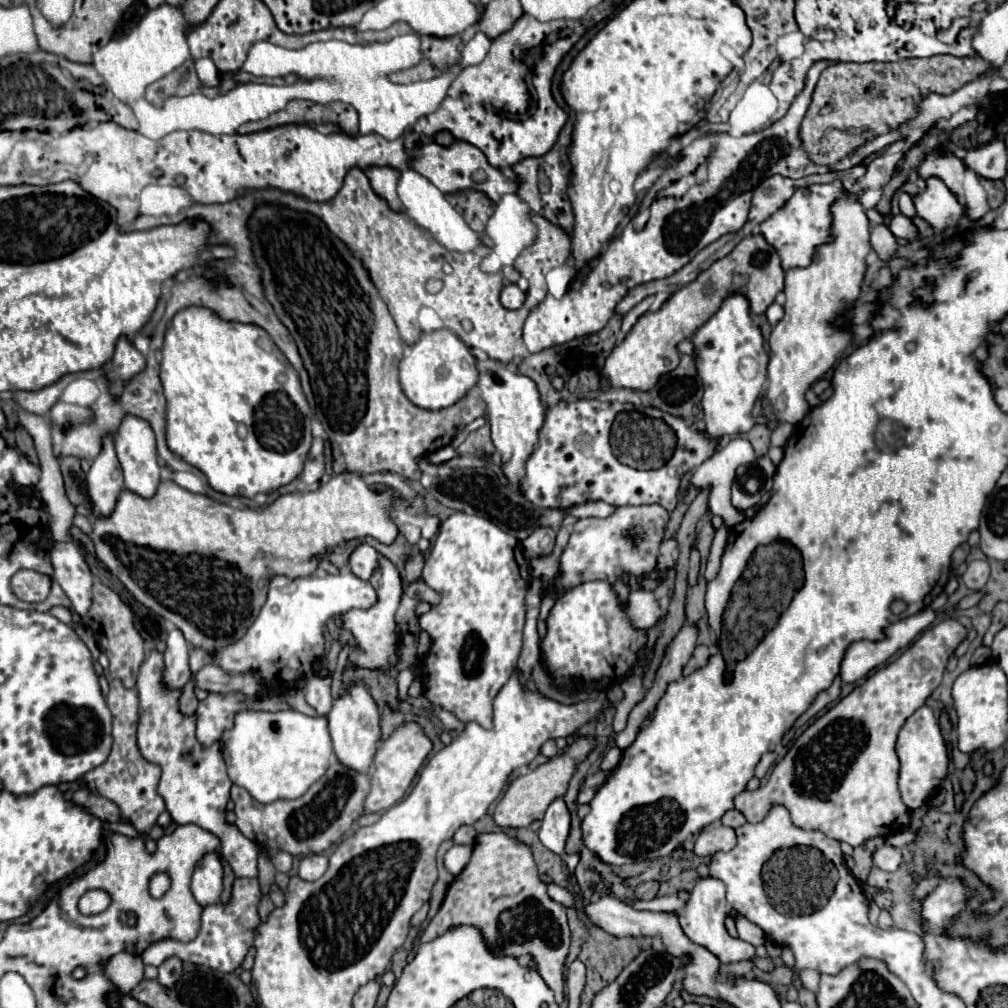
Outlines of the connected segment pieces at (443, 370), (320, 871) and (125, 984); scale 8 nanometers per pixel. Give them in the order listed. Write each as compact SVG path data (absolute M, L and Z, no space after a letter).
M446 329L424 333L410 353L400 361L400 385L404 395L420 409L440 411L458 403L478 383L476 359L470 349Z
M310 855L300 861L300 879L304 881L316 881L324 875L328 869L328 857L326 855Z
M122 951L104 963L104 975L126 995L144 979L144 963L138 955Z

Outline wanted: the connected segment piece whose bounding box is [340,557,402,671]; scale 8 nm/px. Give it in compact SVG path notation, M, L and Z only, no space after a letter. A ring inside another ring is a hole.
M380 557L380 565L370 579L370 585L376 589L378 601L368 609L350 609L340 615L342 625L352 631L356 645L350 651L348 667L364 667L364 669L382 669L390 671L398 665L400 659L400 627L396 621L396 611L402 599L402 579L398 569L386 557Z

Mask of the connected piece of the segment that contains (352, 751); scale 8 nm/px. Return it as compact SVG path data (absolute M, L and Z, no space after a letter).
M350 687L342 699L336 699L332 703L332 711L328 713L328 729L338 761L356 773L368 773L378 749L376 745L380 741L380 713L374 699L364 687Z

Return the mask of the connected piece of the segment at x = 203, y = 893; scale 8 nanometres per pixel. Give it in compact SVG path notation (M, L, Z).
M210 853L200 861L200 865L196 865L196 871L192 875L192 895L202 907L206 907L220 903L220 893L222 863L218 859L218 853Z

